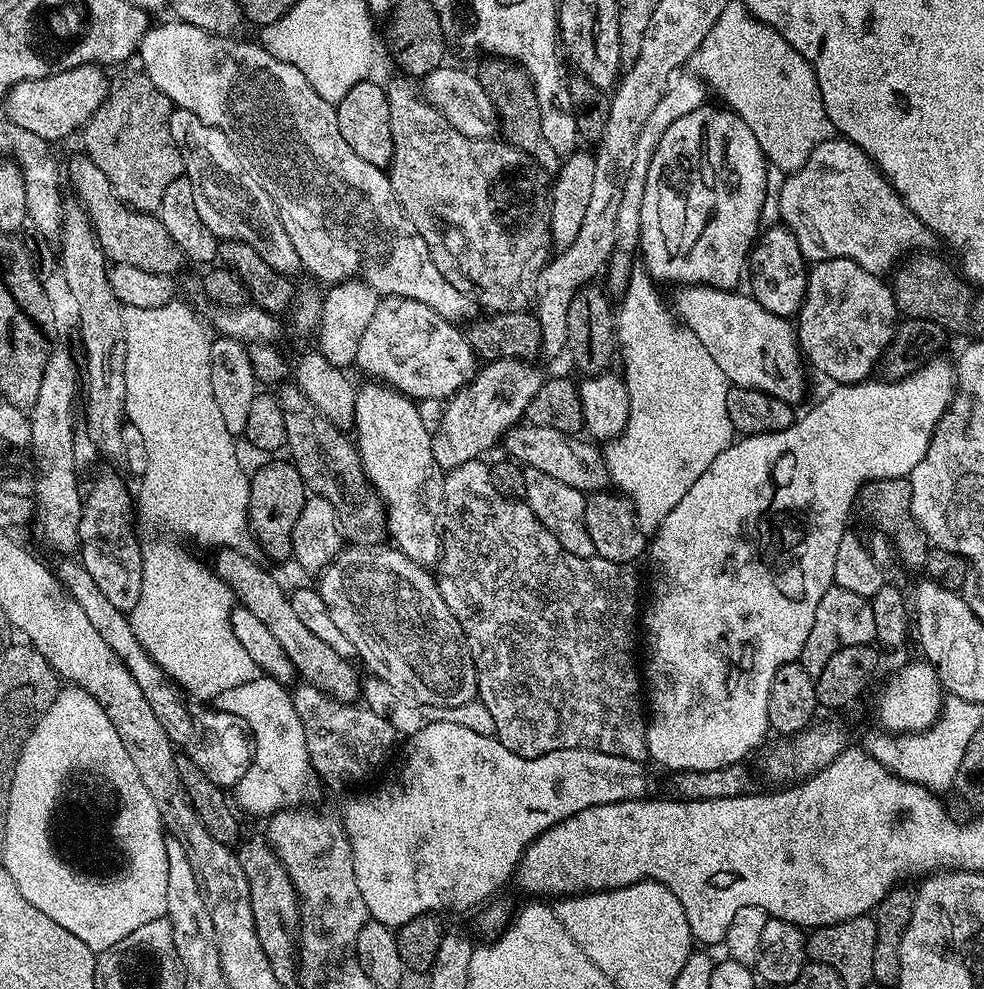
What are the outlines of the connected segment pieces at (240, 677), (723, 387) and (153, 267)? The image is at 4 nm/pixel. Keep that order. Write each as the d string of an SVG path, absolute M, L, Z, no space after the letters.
M164 536L143 541L142 549L142 594L130 613L130 621L138 642L169 679L179 685L188 696L197 696L200 700L212 702L218 694L234 690L234 686L242 686L261 675L254 658L250 658L250 654L242 650L242 642L234 638L234 630L230 626L234 597L228 583L217 576L209 565L207 568L202 561L195 560L182 545L175 544Z
M643 278L644 280L636 279L629 279L628 285L622 289L621 296L624 297L620 300L620 306L618 302L618 307L614 312L616 342L625 362L625 372L622 379L626 390L630 394L630 418L626 422L622 434L603 449L603 454L611 483L632 501L636 511L636 521L642 530L642 534L646 538L651 538L655 536L656 531L662 526L666 514L670 514L670 510L674 510L674 506L678 506L678 502L682 502L686 490L690 490L690 486L694 486L694 482L698 482L698 478L706 470L706 466L710 466L710 462L714 462L714 458L718 458L718 454L722 454L722 450L726 450L732 445L734 433L730 422L730 414L726 414L726 394L730 387L726 374L722 374L722 369L718 366L718 362L714 362L714 358L710 358L710 354L706 354L706 346L702 346L702 342L698 342L695 334L689 328L685 328L679 319L673 315L669 305L667 308L660 301L659 294L652 289L654 287L653 281L648 278Z
M87 154L72 156L66 164L66 176L72 179L76 192L80 195L82 205L88 221L92 223L92 231L96 241L105 256L112 264L138 266L138 270L150 270L150 274L172 276L179 270L185 258L180 253L180 247L166 234L166 226L162 226L159 215L151 212L138 212L117 200L112 189L108 187L106 174L94 166L94 162Z

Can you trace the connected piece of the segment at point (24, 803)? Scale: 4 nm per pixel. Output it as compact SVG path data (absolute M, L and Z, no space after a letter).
M75 686L61 687L56 698L46 714L42 714L41 721L36 728L36 734L27 738L24 748L18 758L18 766L14 770L14 782L10 786L10 808L6 816L8 826L7 861L12 875L16 876L18 890L30 906L42 910L46 918L58 922L74 938L82 938L86 946L97 954L105 952L114 942L122 942L126 934L134 934L138 926L146 926L146 922L161 919L167 910L166 882L167 882L167 856L166 856L166 829L164 820L160 817L158 806L154 806L154 798L150 798L150 790L138 778L138 770L130 754L126 754L126 746L122 746L122 738L114 730L114 722L102 710L102 706L86 690Z

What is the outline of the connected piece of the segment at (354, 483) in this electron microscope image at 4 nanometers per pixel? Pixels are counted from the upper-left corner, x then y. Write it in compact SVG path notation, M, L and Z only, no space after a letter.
M284 382L275 389L274 397L280 404L285 422L285 445L290 463L304 480L304 487L311 495L326 498L340 519L340 531L345 541L360 546L372 546L389 535L388 509L368 481L356 445L343 431L323 416L310 402L310 398L295 382Z

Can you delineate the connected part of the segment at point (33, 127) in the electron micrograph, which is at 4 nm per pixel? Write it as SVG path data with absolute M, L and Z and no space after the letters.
M83 64L46 78L18 82L3 97L3 115L12 124L38 134L38 138L55 142L64 140L71 132L79 133L88 119L96 113L110 95L110 83L104 77L105 69L99 64Z

